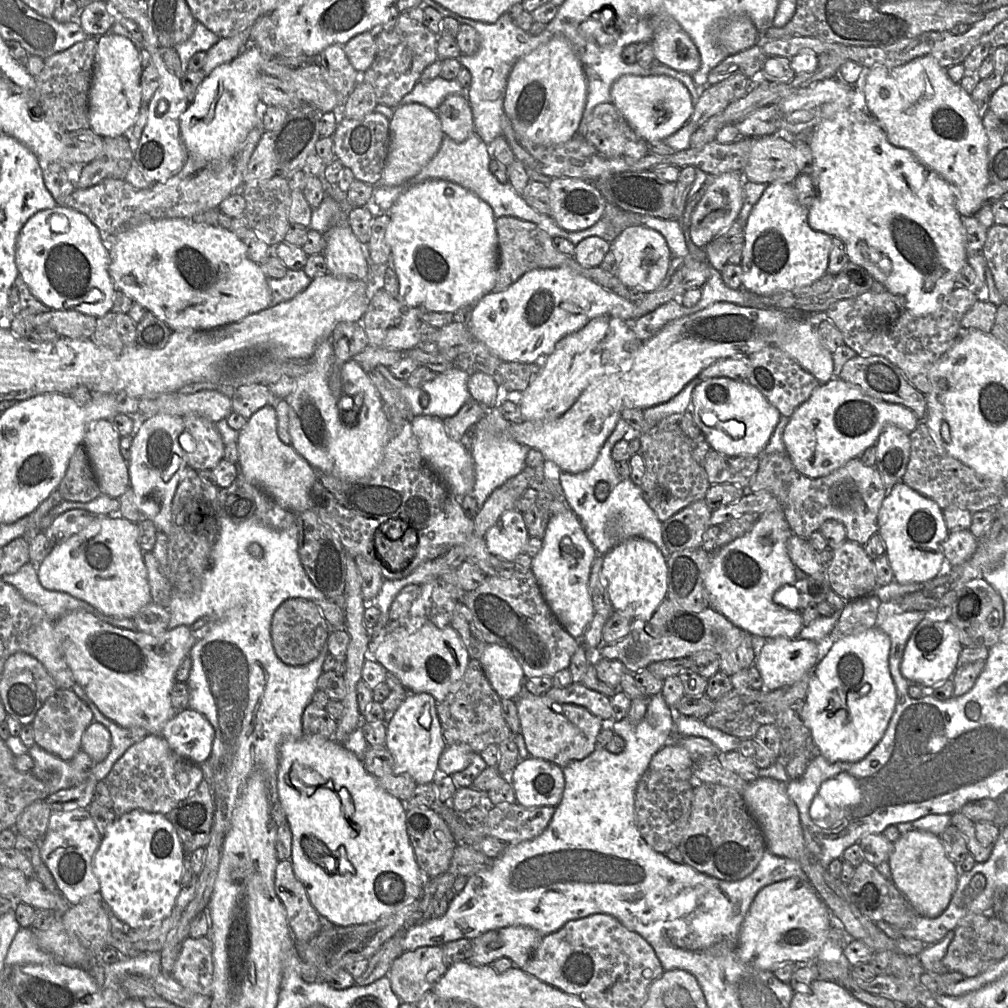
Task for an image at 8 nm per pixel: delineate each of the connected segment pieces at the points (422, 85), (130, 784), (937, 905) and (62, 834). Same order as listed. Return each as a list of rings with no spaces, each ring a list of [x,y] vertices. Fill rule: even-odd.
[[[438,76],[429,82],[419,80],[398,106],[419,103],[437,112],[444,99],[451,94],[463,95],[468,99],[468,90],[465,90],[456,79],[445,80]]]
[[[149,734],[128,748],[104,779],[113,801],[112,811],[117,817],[133,810],[167,815],[189,797],[203,780],[201,765],[179,756],[157,734]]]
[[[909,831],[893,844],[888,860],[892,881],[916,912],[936,918],[948,907],[958,884],[958,866],[949,858],[939,836],[925,831]]]
[[[87,809],[53,812],[49,819],[46,834],[40,842],[40,853],[70,905],[76,905],[100,891],[93,859],[101,840],[102,835]]]

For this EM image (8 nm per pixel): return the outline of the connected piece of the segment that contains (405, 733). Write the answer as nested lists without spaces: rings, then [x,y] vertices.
[[[409,693],[387,725],[385,746],[394,759],[394,774],[409,774],[419,785],[434,782],[440,756],[447,747],[437,704],[430,694]]]

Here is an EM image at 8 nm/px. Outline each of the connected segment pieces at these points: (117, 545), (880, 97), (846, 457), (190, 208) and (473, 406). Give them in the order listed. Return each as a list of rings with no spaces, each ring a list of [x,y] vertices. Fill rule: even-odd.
[[[98,516],[83,531],[52,549],[37,568],[39,582],[45,589],[69,594],[105,615],[132,619],[152,601],[138,535],[137,523]]]
[[[930,55],[894,67],[875,65],[865,71],[863,95],[889,142],[911,151],[951,184],[961,216],[976,216],[990,183],[988,137],[971,95],[950,79],[946,68]]]
[[[839,378],[820,384],[811,397],[789,417],[783,432],[785,450],[795,469],[810,478],[831,474],[864,450],[876,444],[886,425],[895,425],[907,433],[921,421],[908,408],[875,400],[856,386]]]
[[[260,102],[258,105],[258,124],[256,124],[248,133],[245,141],[237,149],[235,154],[226,158],[218,159],[207,163],[203,166],[202,163],[197,163],[193,157],[188,157],[186,163],[179,173],[170,177],[163,182],[155,182],[152,186],[146,189],[138,189],[122,179],[107,177],[98,184],[85,189],[76,189],[67,199],[65,203],[67,207],[75,209],[86,215],[90,221],[98,228],[101,238],[107,244],[113,240],[124,230],[136,226],[147,220],[161,218],[185,218],[191,219],[193,216],[203,213],[207,210],[219,208],[220,203],[230,194],[240,192],[244,185],[244,174],[248,162],[260,141],[265,130],[261,125],[262,114],[267,107]]]
[[[470,398],[456,415],[443,418],[443,423],[451,438],[462,442],[466,434],[490,410],[490,407]]]

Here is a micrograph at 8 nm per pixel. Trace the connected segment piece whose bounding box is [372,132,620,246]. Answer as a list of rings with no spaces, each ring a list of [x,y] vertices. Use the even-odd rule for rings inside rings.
[[[475,132],[463,142],[455,142],[450,137],[444,136],[438,152],[430,162],[408,182],[408,185],[395,187],[376,185],[372,200],[380,207],[380,209],[388,211],[398,197],[410,186],[423,183],[428,180],[444,179],[459,184],[460,186],[475,193],[483,201],[487,202],[493,209],[496,219],[503,216],[511,216],[529,221],[545,231],[550,235],[550,237],[566,238],[575,246],[582,240],[589,237],[599,237],[609,243],[612,243],[620,234],[618,229],[612,227],[609,222],[603,218],[597,221],[595,225],[581,231],[571,232],[564,230],[556,224],[551,216],[540,214],[531,208],[524,198],[514,190],[511,184],[500,183],[489,169],[491,159],[488,144],[486,144]]]

